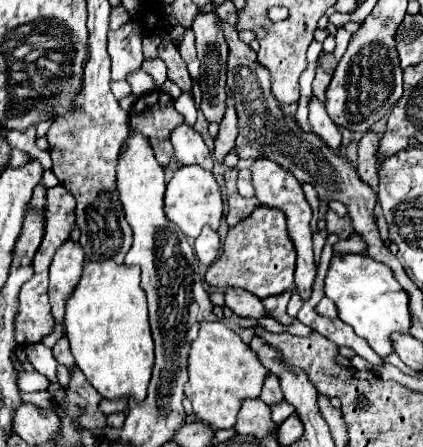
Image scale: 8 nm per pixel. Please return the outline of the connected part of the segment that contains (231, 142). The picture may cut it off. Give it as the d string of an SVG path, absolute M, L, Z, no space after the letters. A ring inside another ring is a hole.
M228 108L219 124L219 131L214 140L213 157L223 163L223 158L234 150L238 135L238 116L235 108Z

